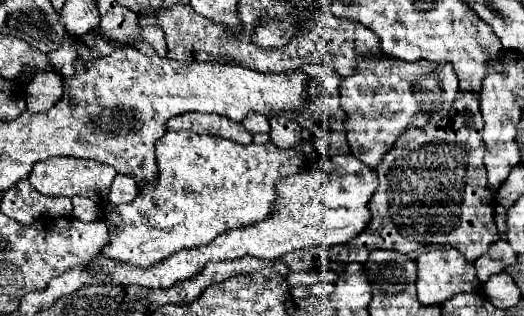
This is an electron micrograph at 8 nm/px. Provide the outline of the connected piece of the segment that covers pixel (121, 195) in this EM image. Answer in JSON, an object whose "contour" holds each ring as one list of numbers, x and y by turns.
{"contour":[[116,176,110,188,110,202,130,202,138,194,136,180,132,176]]}

